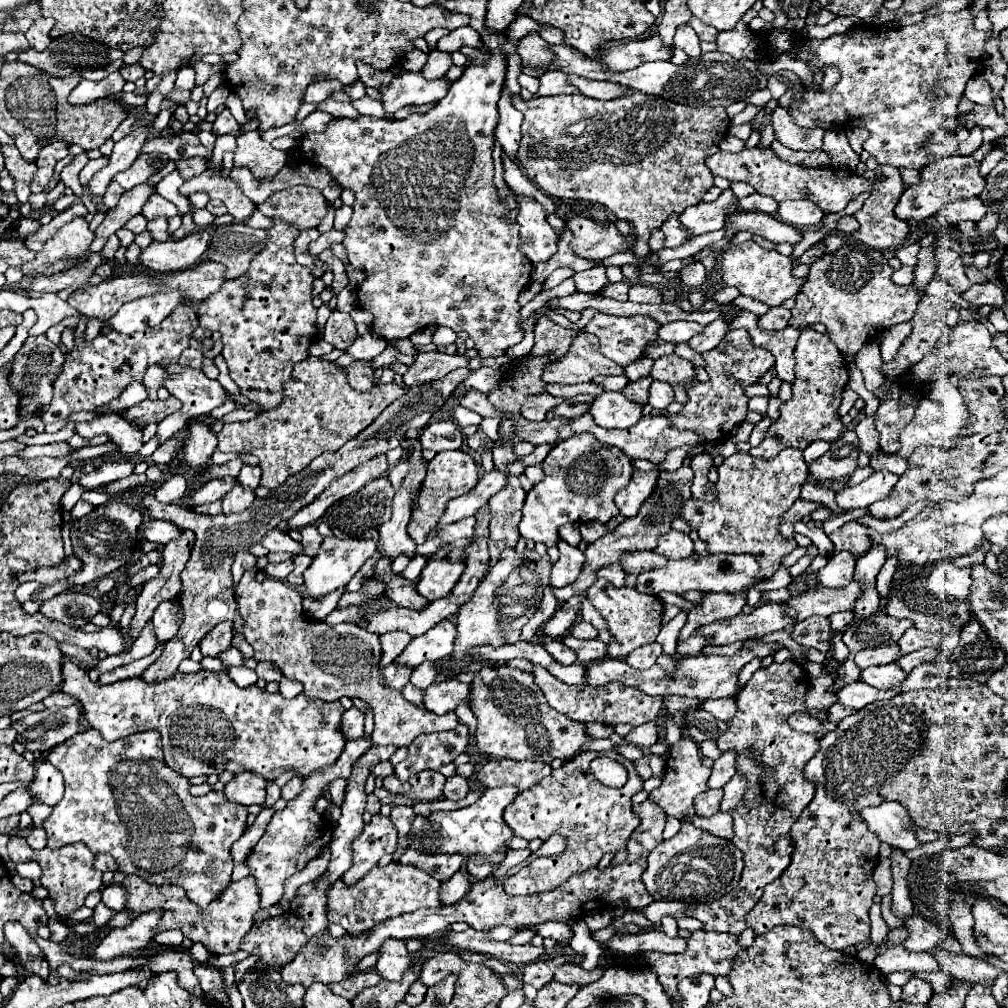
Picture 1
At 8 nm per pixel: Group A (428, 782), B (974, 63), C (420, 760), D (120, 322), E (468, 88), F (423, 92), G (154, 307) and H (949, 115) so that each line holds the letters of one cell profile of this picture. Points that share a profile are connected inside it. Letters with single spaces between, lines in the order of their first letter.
A
B H
C
D G
E
F

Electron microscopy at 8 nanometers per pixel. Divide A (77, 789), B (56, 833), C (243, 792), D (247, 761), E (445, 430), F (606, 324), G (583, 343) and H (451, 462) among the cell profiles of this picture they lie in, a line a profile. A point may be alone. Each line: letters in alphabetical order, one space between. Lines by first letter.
A B
C
D
E
F
G
H

